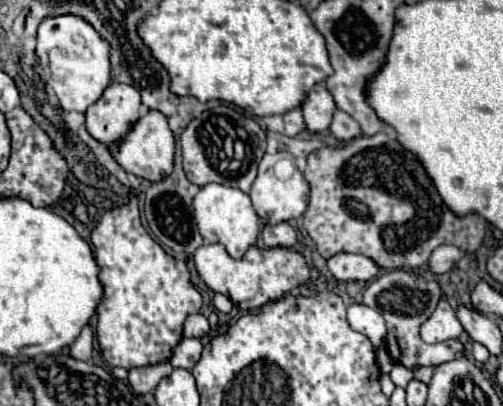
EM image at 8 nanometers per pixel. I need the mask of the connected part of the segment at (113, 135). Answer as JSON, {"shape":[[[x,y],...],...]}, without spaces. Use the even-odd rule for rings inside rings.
{"shape":[[[112,83],[102,97],[86,109],[88,133],[106,145],[122,139],[140,119],[140,93],[132,85]]]}

